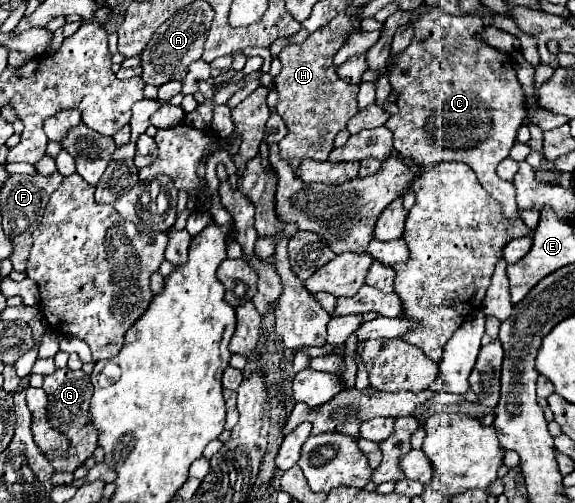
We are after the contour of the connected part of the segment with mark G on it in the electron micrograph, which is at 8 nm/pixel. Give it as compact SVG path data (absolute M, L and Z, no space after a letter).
M68 367L56 369L52 375L44 377L44 391L48 395L48 407L46 407L46 419L50 427L58 429L68 441L68 455L54 455L50 459L50 465L54 467L54 473L72 473L74 469L82 467L84 461L94 453L96 449L96 433L94 427L90 427L90 399L92 399L92 387L90 377L80 371L70 371Z

